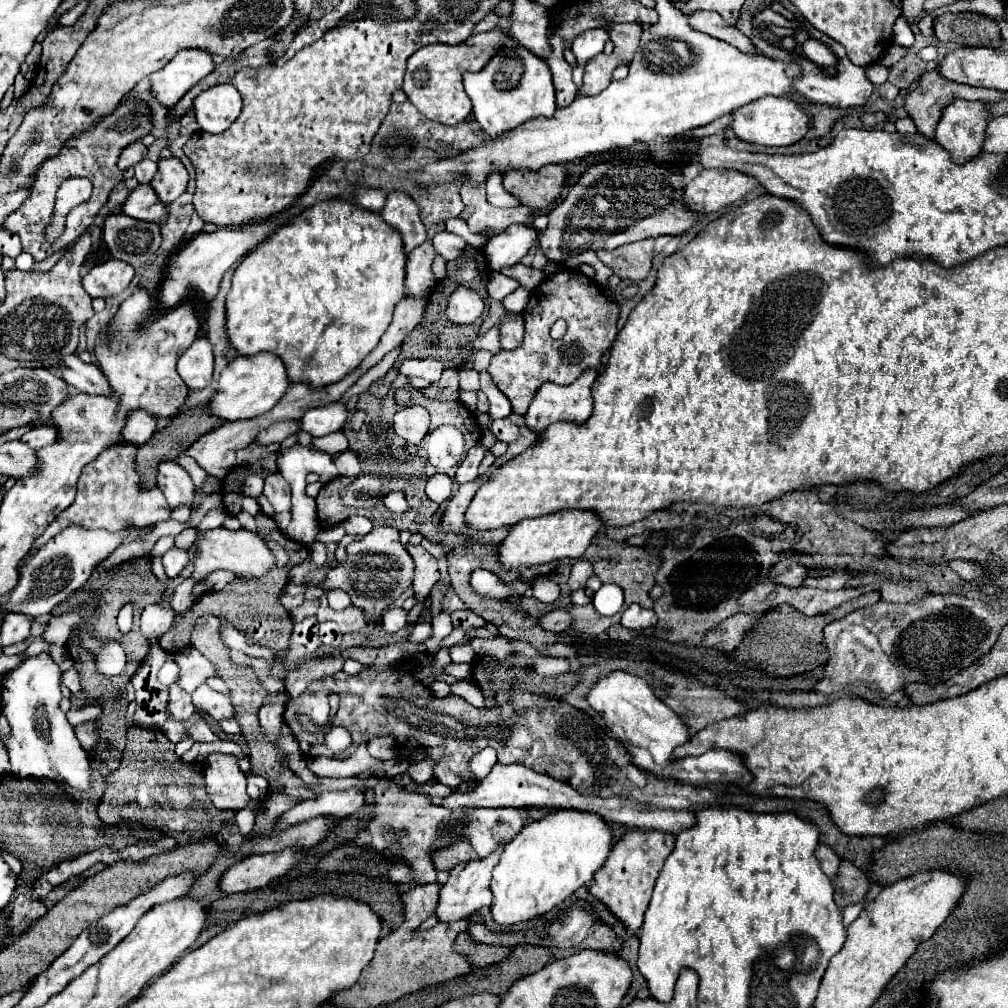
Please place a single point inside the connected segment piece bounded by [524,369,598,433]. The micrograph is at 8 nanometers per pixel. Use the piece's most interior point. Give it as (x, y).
(553, 402)

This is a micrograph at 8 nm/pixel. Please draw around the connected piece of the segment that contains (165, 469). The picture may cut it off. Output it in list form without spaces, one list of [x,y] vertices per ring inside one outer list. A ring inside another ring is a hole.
[[[164,461],[158,467],[158,487],[164,493],[172,511],[180,505],[194,505],[196,487],[188,471],[176,461]]]

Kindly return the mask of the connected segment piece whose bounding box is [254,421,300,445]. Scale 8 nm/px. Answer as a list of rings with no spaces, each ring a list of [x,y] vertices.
[[[286,421],[286,423],[276,423],[272,427],[268,427],[266,431],[260,431],[256,441],[258,445],[270,445],[270,443],[282,443],[288,435],[292,435],[294,431],[298,431],[298,421]]]

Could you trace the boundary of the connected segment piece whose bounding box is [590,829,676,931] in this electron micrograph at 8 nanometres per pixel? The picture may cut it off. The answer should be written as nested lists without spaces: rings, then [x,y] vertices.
[[[630,829],[622,835],[620,841],[614,843],[610,857],[606,863],[594,873],[594,883],[590,885],[590,893],[604,901],[614,915],[630,929],[638,931],[644,921],[644,913],[650,903],[650,895],[654,889],[654,881],[664,865],[664,859],[674,849],[676,835],[662,833],[662,831],[640,831]]]

